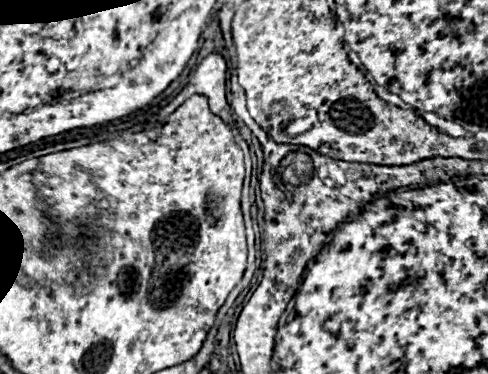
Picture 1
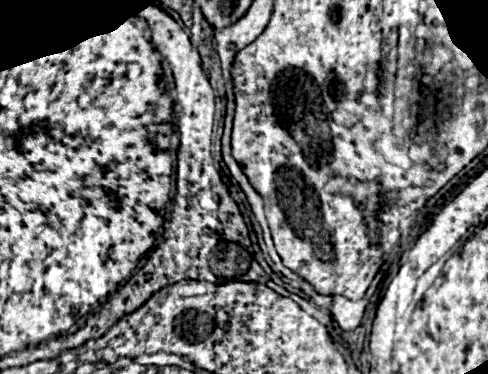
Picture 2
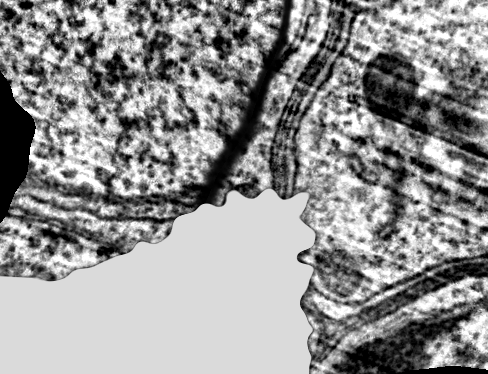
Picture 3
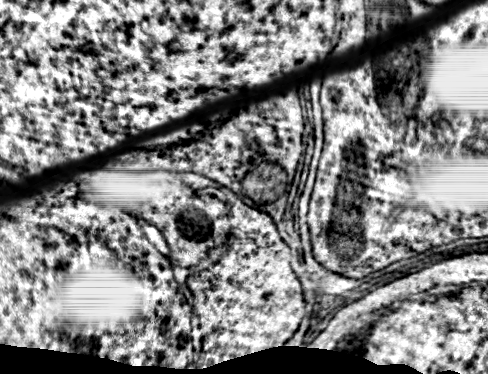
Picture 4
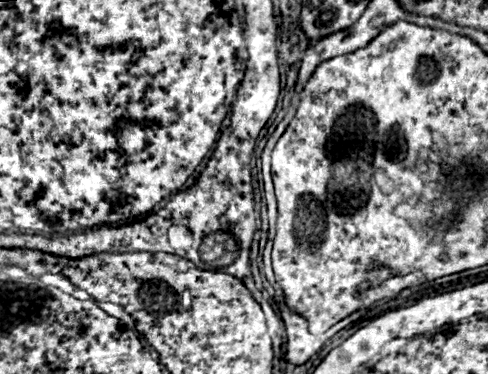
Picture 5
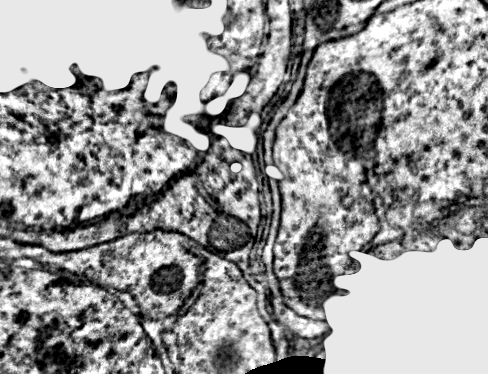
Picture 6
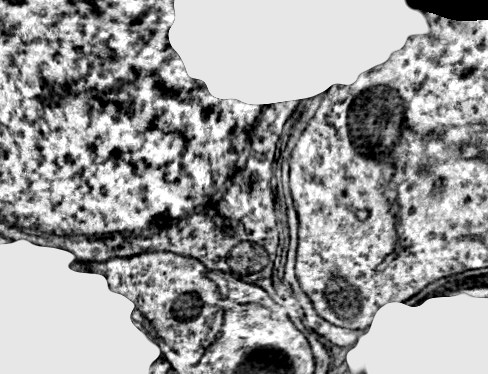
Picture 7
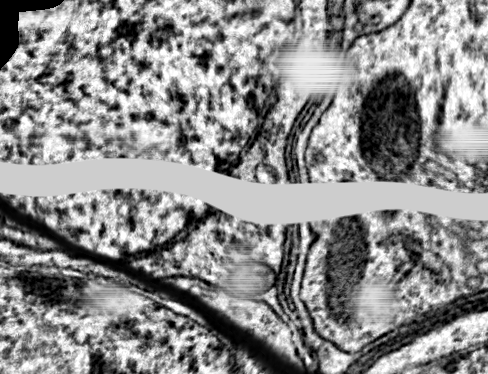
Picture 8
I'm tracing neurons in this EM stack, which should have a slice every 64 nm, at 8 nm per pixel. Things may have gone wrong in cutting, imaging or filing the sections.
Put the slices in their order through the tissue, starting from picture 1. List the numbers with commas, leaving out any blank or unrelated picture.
1, 5, 2, 8, 4, 6, 7, 3

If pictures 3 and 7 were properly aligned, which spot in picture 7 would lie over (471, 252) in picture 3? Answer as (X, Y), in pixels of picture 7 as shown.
(463, 268)

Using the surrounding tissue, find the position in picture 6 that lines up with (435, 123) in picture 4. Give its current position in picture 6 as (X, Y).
(395, 158)

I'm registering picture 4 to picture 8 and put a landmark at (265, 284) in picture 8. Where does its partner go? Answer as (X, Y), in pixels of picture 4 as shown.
(275, 191)

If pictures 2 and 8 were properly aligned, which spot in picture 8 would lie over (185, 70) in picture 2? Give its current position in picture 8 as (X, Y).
(310, 32)

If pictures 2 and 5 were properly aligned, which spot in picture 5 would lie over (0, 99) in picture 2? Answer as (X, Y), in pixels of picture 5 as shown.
(95, 9)

